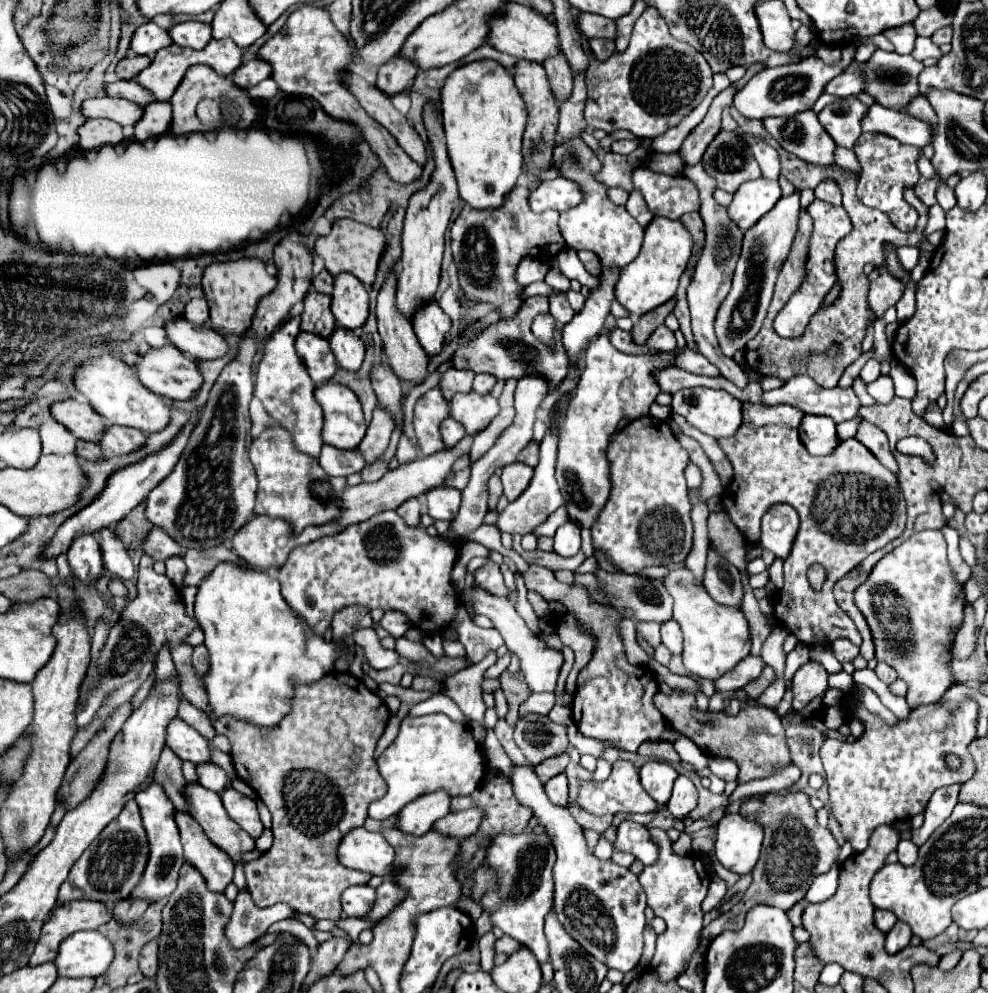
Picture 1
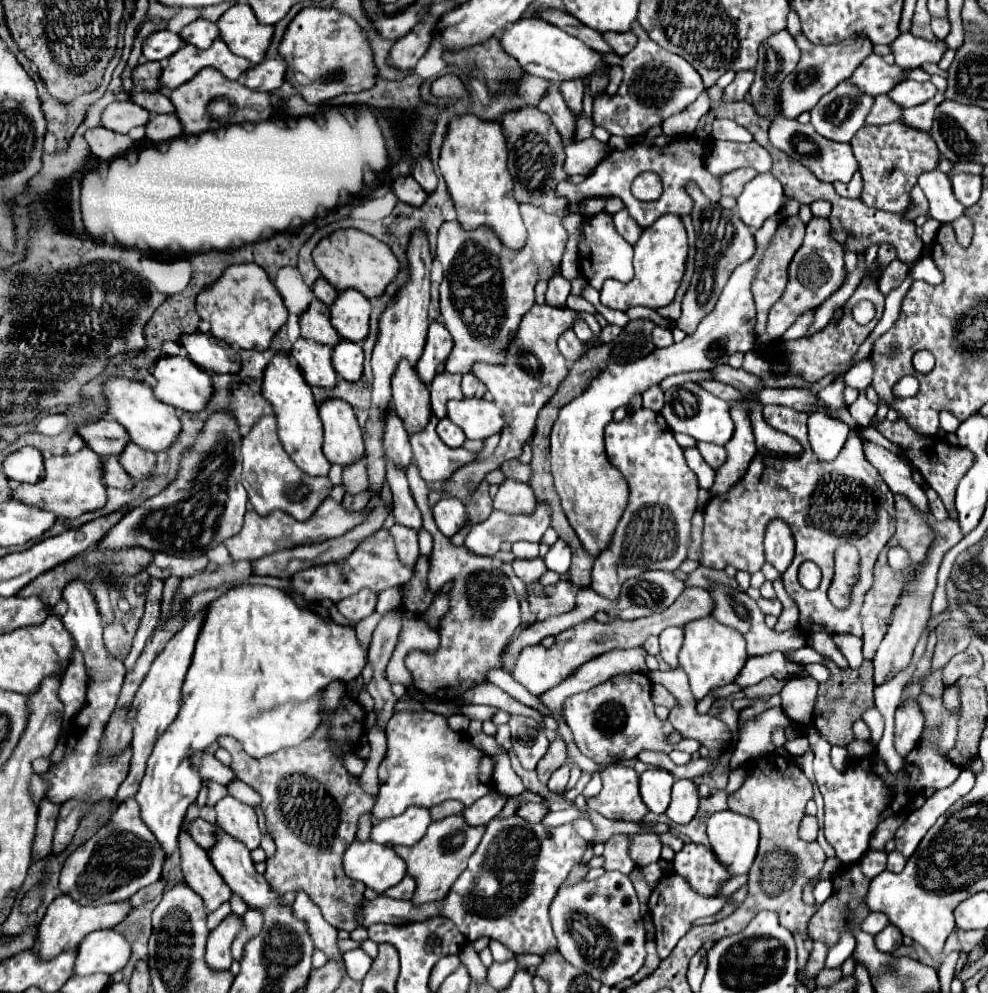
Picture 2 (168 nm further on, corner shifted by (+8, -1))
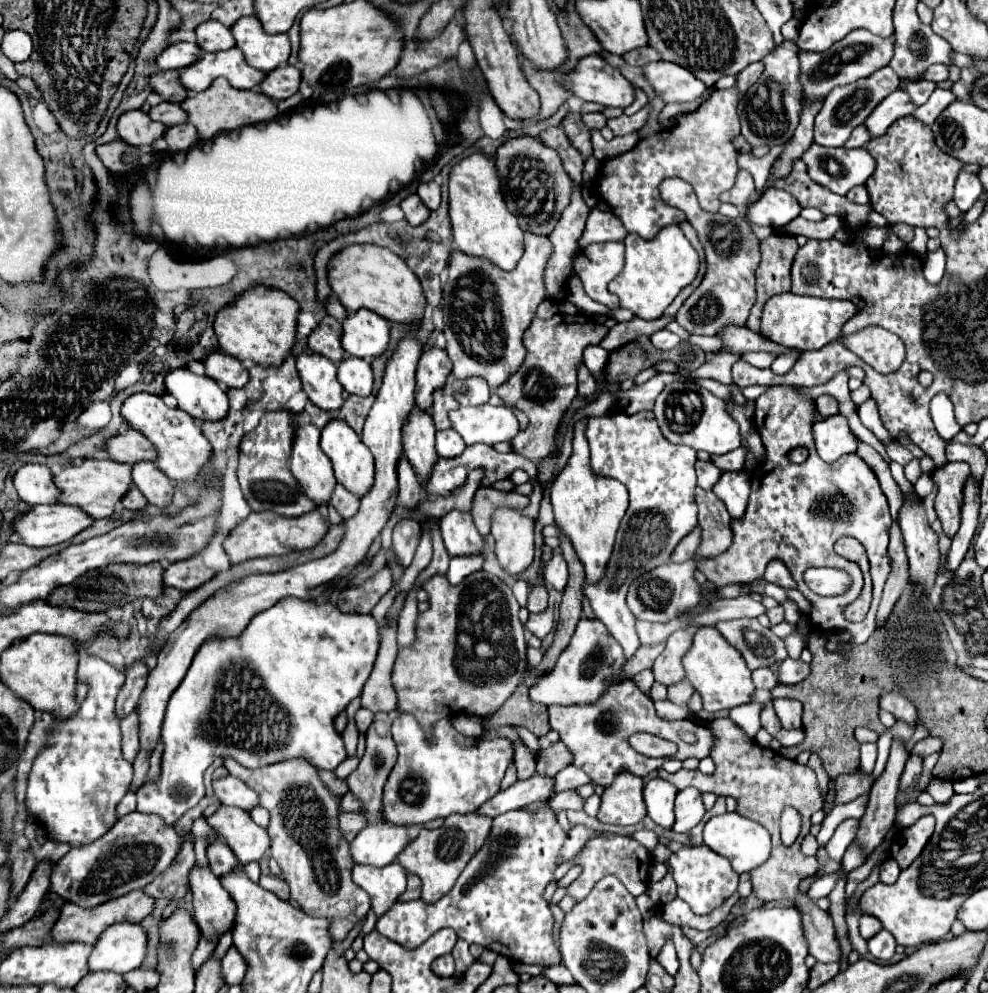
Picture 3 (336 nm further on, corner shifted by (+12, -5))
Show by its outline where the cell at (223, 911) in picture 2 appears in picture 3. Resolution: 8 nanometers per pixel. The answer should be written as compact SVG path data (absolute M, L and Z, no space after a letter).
M200 938L198 946L194 950L194 956L192 956L192 968L194 968L194 972L198 972L202 968L202 964L212 956L214 948L216 948L216 942L208 942L206 938Z

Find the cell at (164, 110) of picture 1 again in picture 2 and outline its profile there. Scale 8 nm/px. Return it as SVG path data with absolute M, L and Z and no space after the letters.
M156 114L146 124L146 140L154 142L154 144L172 140L176 136L182 136L182 130L180 130L180 122L174 114Z

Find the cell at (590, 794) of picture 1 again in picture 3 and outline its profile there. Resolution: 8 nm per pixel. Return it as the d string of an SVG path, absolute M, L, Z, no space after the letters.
M622 772L614 778L612 786L602 794L602 806L598 820L606 824L634 826L646 816L646 804L642 798L644 780Z

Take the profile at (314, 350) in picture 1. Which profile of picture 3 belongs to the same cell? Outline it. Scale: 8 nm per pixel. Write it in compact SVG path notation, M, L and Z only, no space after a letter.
M302 354L296 368L310 402L322 410L340 410L344 404L344 388L336 378L338 364L320 358L320 354Z

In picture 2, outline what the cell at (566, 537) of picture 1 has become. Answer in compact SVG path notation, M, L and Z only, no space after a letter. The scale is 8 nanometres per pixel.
M558 538L550 546L548 554L544 556L544 562L546 562L548 570L554 570L558 574L564 574L570 568L570 560L572 560L572 550L568 548L568 544L564 544L562 538Z

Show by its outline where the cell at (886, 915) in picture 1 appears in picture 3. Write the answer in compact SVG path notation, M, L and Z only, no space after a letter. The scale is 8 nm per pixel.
M870 914L860 916L860 934L862 934L864 940L870 940L874 934L880 932L880 928L882 928L882 924L880 924L878 918L874 918Z

